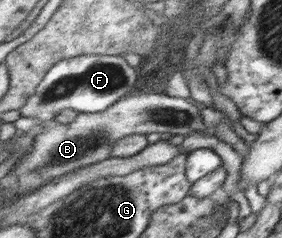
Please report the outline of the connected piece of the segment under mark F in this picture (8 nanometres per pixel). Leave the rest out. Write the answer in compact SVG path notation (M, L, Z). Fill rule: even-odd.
M121 55L78 56L62 60L46 74L27 104L20 108L21 116L37 120L53 120L61 110L71 108L77 113L102 113L125 95L135 92L140 70L127 64Z

